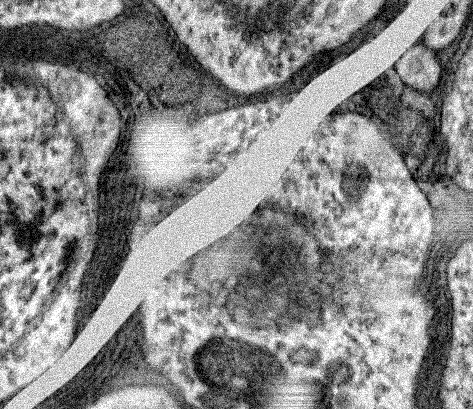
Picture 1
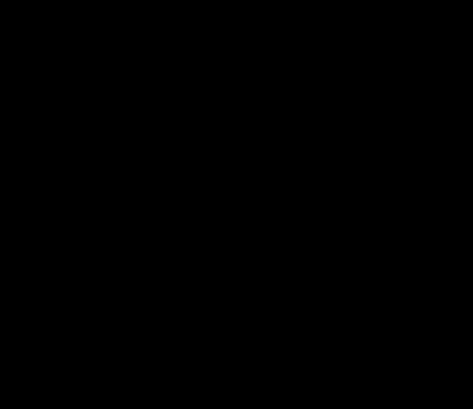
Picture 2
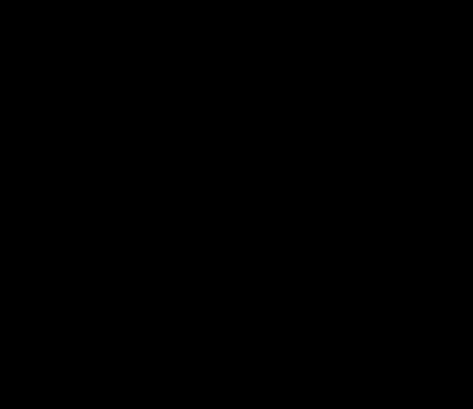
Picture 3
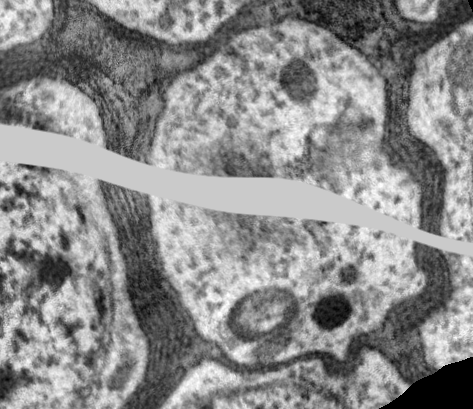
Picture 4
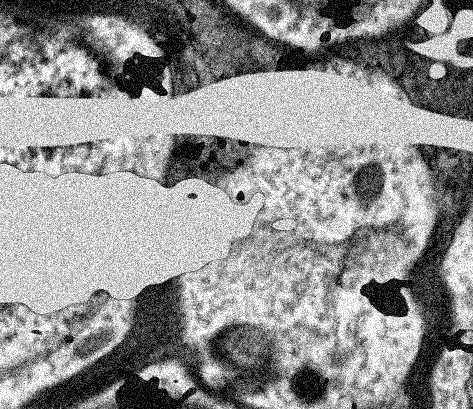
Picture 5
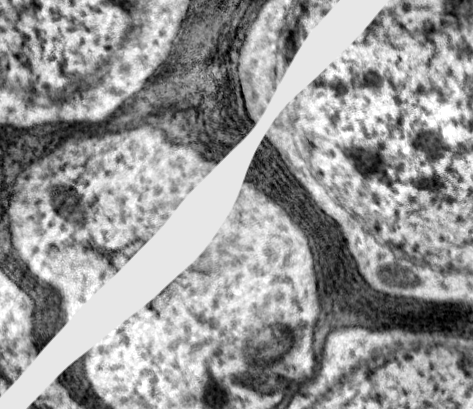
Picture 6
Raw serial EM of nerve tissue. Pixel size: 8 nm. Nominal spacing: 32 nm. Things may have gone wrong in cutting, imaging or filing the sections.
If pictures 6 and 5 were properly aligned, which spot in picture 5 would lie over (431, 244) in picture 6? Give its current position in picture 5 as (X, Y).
(48, 326)

